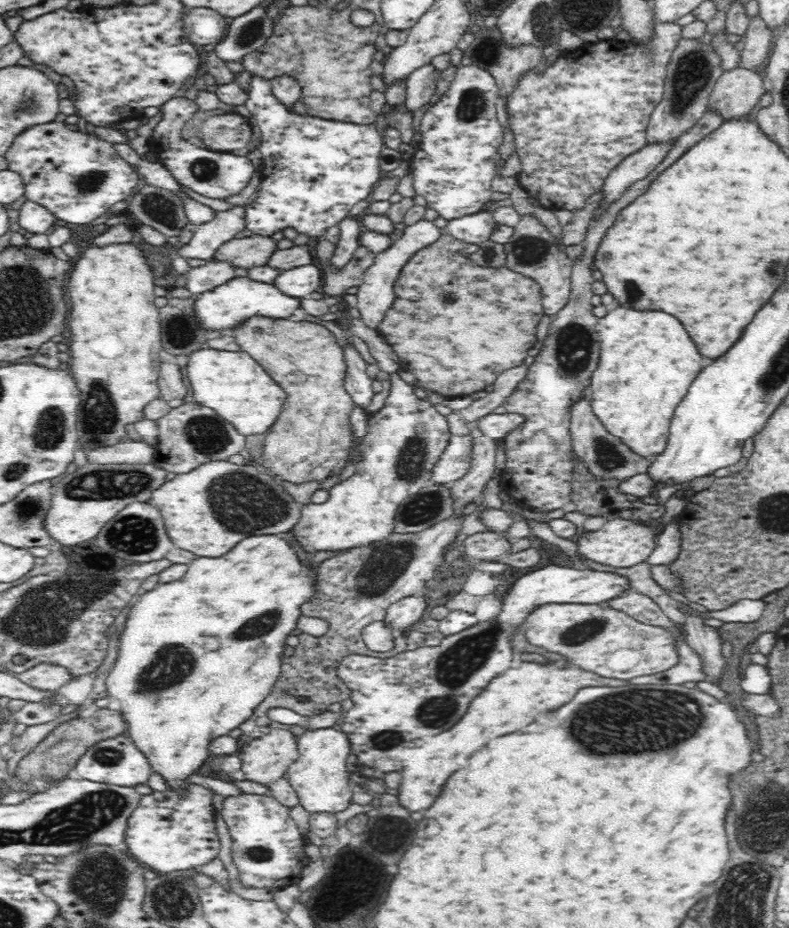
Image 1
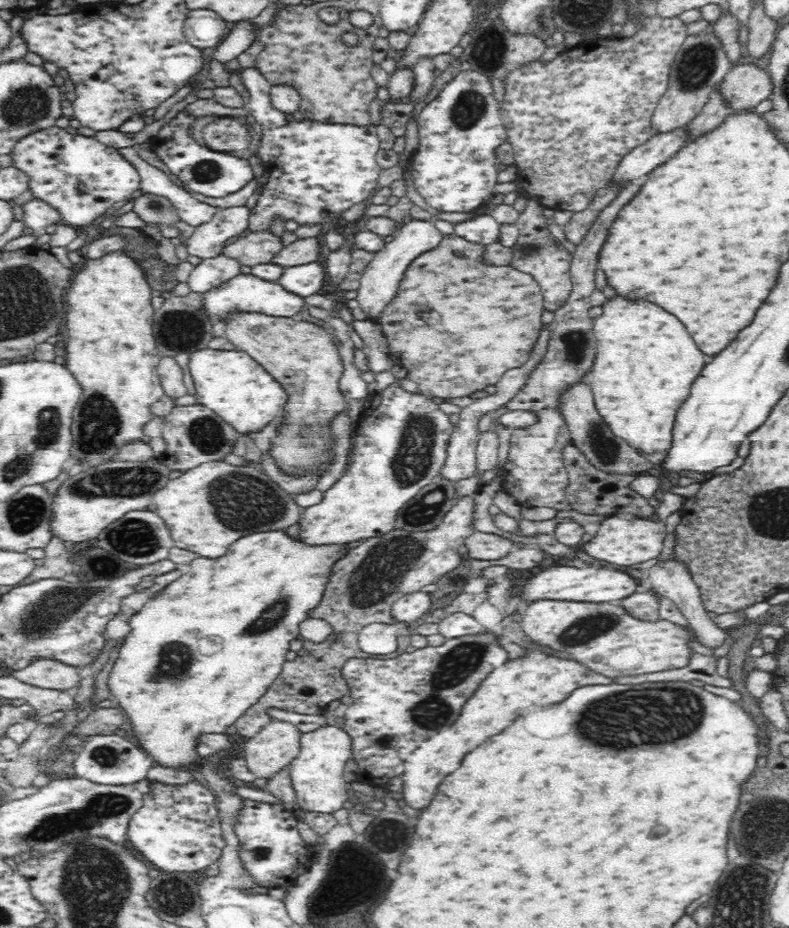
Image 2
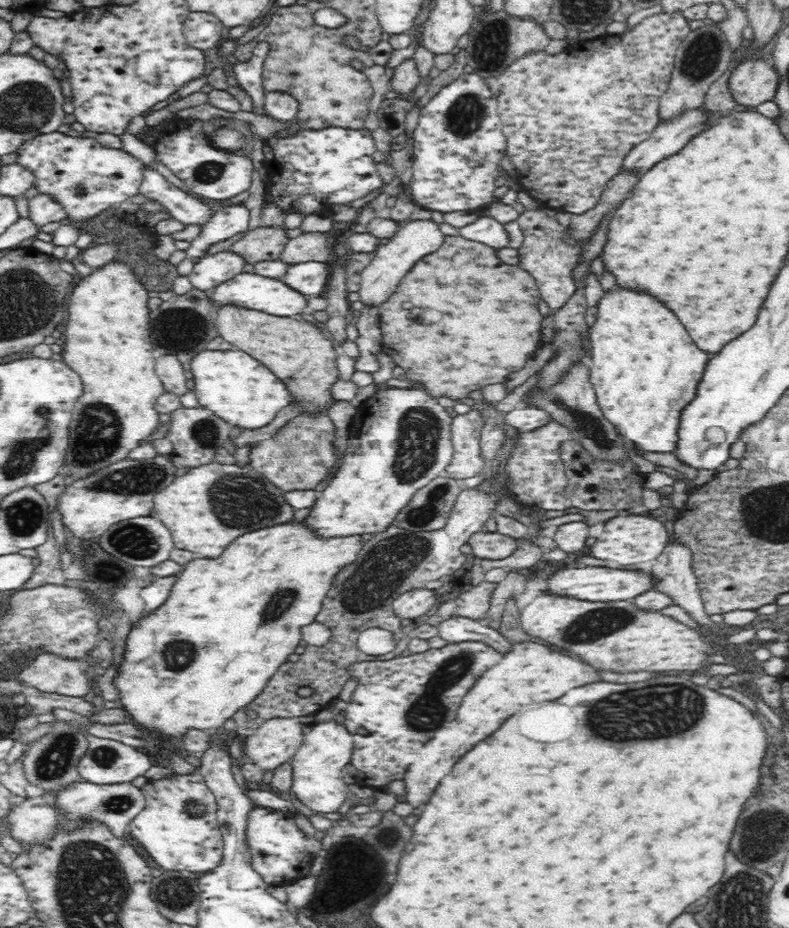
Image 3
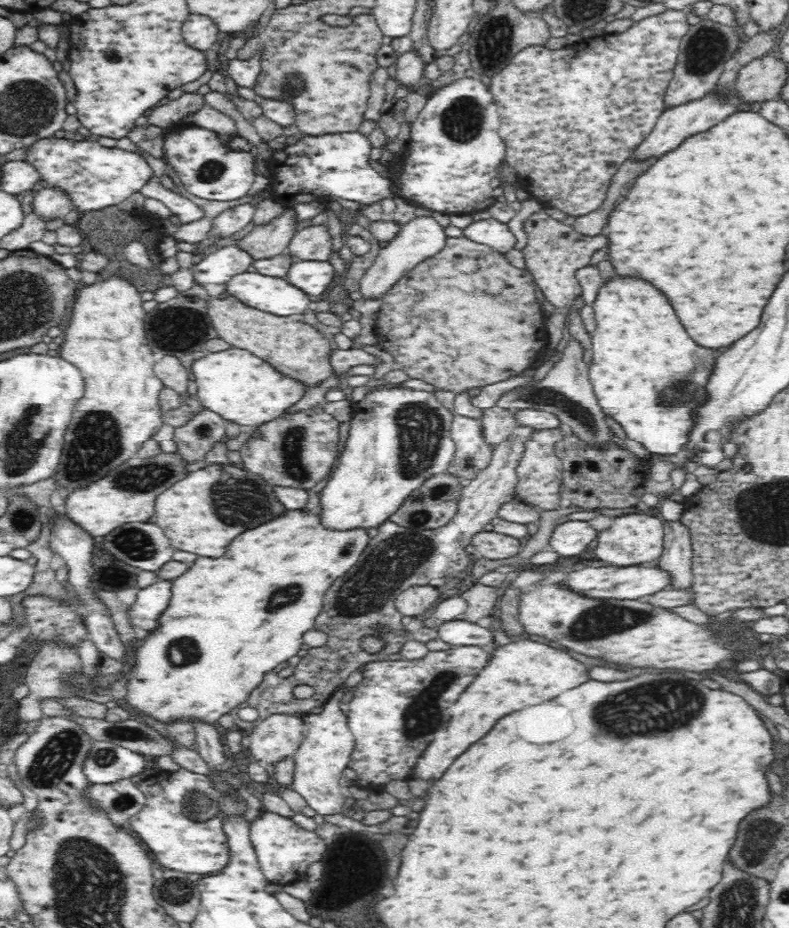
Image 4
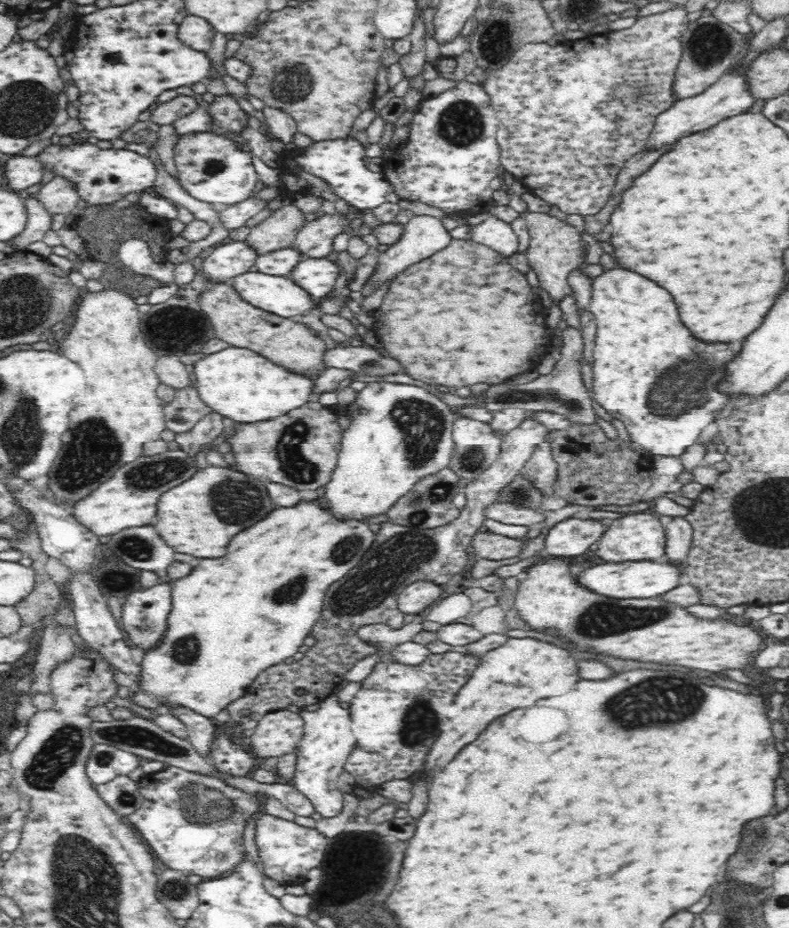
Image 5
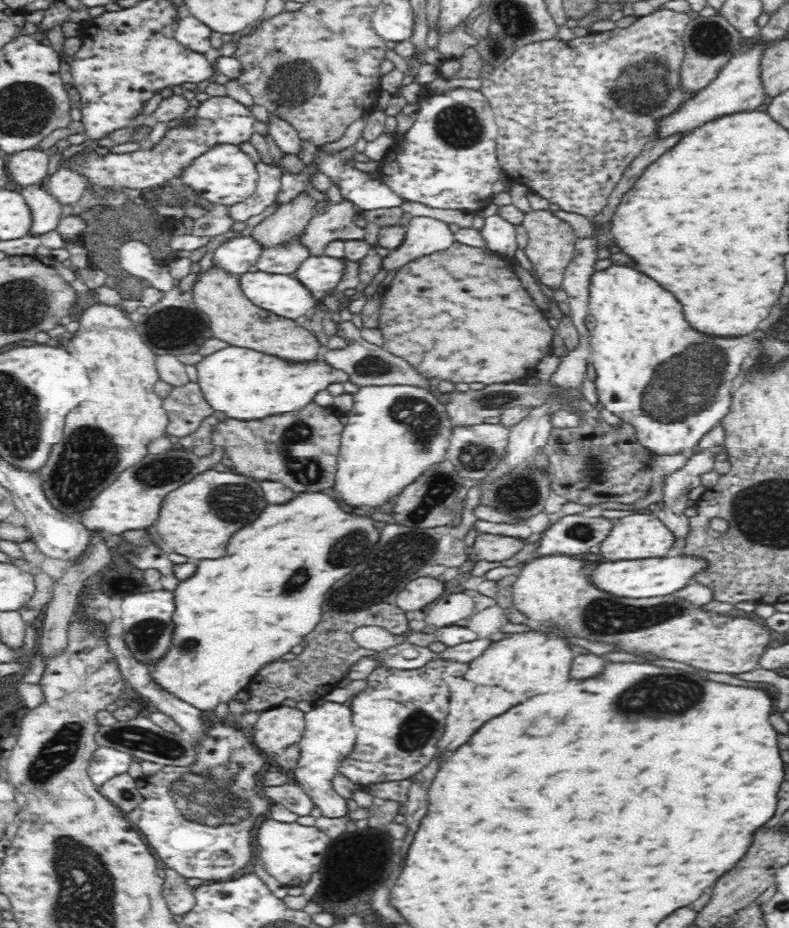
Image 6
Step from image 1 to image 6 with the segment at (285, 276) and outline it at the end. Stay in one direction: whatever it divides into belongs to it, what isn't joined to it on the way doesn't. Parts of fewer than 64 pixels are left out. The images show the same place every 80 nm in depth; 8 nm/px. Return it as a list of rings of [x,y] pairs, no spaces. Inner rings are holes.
[[[310,256],[295,270],[294,276],[312,294],[330,293],[344,274],[344,261],[330,256]]]

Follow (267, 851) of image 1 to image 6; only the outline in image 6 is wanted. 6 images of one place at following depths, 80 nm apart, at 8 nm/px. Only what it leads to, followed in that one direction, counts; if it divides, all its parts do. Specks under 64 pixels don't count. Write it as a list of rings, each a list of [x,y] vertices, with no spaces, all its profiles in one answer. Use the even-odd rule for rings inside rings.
[[[267,817],[258,825],[258,853],[270,876],[287,887],[304,886],[310,880],[310,874],[320,870],[322,856],[331,838],[315,826],[303,826],[296,821],[280,822]]]

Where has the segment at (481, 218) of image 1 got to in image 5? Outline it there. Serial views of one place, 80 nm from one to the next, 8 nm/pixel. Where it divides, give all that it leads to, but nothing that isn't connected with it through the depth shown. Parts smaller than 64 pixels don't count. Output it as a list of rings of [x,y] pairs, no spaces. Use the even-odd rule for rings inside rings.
[[[490,216],[481,224],[477,226],[468,225],[468,228],[470,240],[488,246],[506,258],[518,251],[519,239],[512,230],[510,223]]]

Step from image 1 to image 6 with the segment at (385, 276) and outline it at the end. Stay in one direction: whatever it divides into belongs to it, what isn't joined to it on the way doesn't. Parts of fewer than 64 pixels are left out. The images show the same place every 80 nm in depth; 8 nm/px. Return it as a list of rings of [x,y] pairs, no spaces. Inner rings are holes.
[[[413,217],[405,227],[403,242],[382,258],[382,270],[398,270],[406,263],[447,250],[455,242],[446,222],[434,218]]]

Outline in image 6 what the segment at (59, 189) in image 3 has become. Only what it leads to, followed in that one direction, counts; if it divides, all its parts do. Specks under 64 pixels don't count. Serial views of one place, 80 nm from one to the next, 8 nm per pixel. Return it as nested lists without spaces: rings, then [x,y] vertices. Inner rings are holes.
[[[213,96],[201,102],[196,112],[196,124],[190,127],[173,126],[166,131],[164,140],[152,150],[138,150],[129,153],[108,152],[99,155],[93,150],[82,150],[64,158],[61,167],[82,174],[88,184],[93,187],[93,194],[103,200],[123,189],[150,188],[155,190],[164,186],[168,180],[180,176],[184,168],[189,167],[202,152],[207,152],[211,147],[222,144],[235,144],[246,142],[254,134],[255,116],[248,107],[233,98],[226,96]]]

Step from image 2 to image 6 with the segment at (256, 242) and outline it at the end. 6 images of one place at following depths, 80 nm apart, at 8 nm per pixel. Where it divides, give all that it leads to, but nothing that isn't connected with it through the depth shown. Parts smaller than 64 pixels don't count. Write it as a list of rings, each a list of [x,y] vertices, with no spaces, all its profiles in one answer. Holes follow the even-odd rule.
[[[300,194],[289,203],[284,204],[250,233],[263,249],[280,247],[295,240],[306,228],[309,221],[317,214],[314,210],[316,200],[308,194]]]

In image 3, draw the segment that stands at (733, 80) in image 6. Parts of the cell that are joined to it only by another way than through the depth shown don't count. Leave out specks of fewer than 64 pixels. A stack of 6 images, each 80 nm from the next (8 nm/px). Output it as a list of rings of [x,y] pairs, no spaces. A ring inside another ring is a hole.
[[[702,108],[686,111],[669,123],[658,124],[650,138],[636,145],[625,156],[620,172],[642,174],[650,170],[661,160],[682,150],[692,137],[705,129]]]

